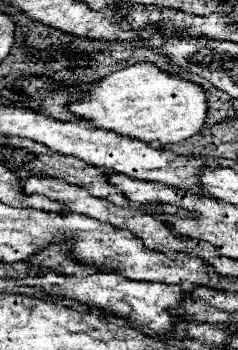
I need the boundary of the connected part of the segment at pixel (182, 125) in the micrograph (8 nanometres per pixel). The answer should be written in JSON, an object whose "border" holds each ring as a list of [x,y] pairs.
{"border":[[[137,63],[119,69],[101,79],[91,93],[93,97],[89,101],[71,103],[69,109],[75,115],[93,121],[99,129],[109,129],[147,143],[161,141],[167,145],[185,141],[201,131],[209,109],[209,93],[203,85],[161,71],[153,63]]]}

